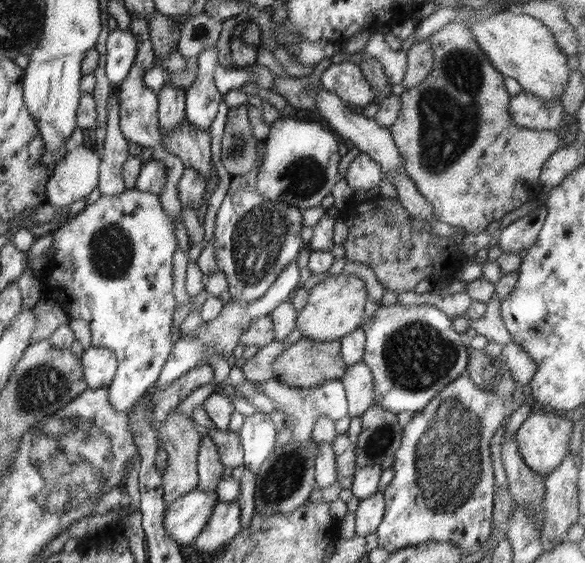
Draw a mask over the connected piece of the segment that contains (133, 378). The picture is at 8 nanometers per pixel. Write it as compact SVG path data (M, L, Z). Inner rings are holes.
M135 188L132 190L125 190L123 193L114 196L102 195L97 201L93 202L93 204L85 206L82 212L74 217L69 217L67 222L63 222L58 229L48 233L53 236L53 248L55 249L55 254L53 254L49 261L49 269L61 269L61 271L49 271L49 274L44 275L44 293L51 301L54 301L61 307L61 309L63 309L63 311L65 311L65 313L67 313L69 321L72 321L73 319L82 319L89 323L92 335L91 345L106 347L116 355L118 369L111 384L107 387L107 391L111 405L120 412L131 410L136 403L155 386L174 346L175 341L172 336L172 321L176 311L176 300L174 299L172 290L173 255L175 255L175 251L181 246L176 241L174 229L172 219L161 207L160 196L154 193L142 192Z

